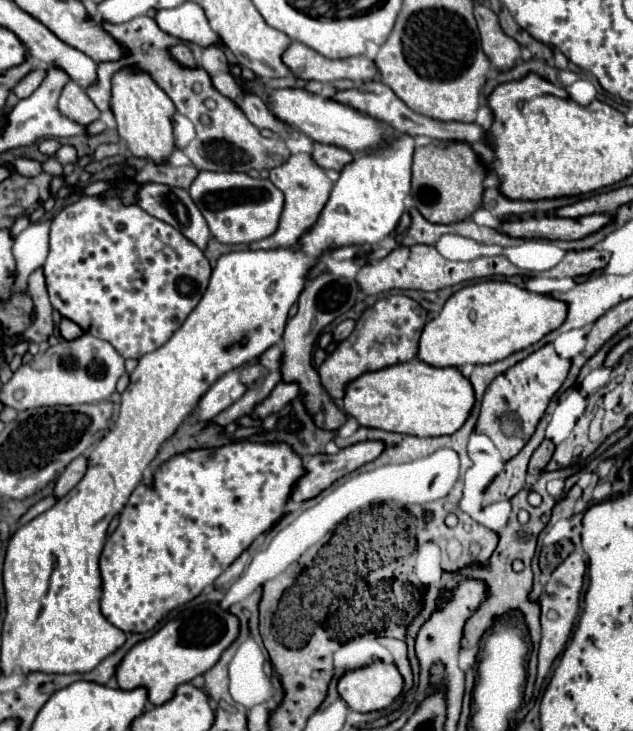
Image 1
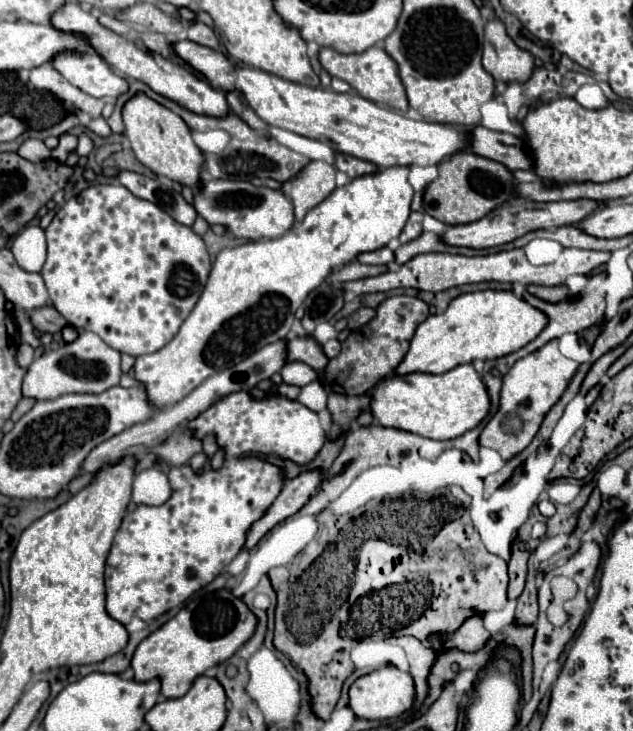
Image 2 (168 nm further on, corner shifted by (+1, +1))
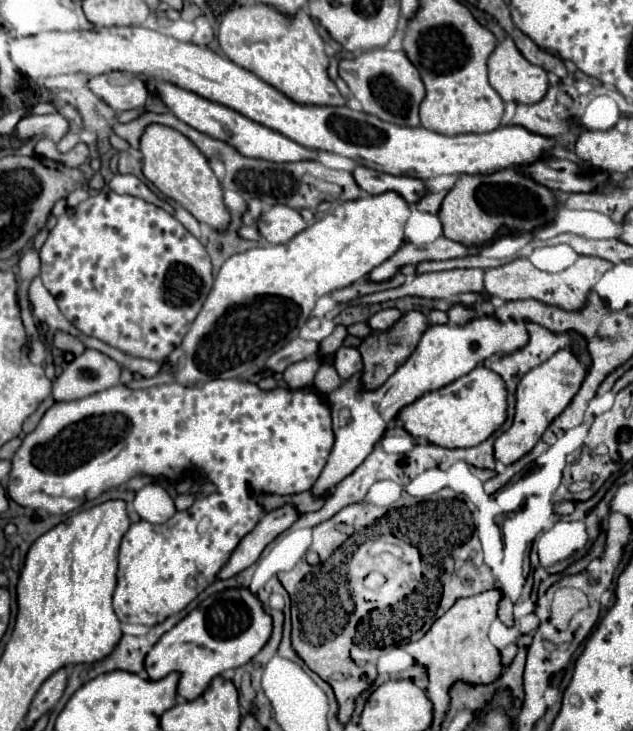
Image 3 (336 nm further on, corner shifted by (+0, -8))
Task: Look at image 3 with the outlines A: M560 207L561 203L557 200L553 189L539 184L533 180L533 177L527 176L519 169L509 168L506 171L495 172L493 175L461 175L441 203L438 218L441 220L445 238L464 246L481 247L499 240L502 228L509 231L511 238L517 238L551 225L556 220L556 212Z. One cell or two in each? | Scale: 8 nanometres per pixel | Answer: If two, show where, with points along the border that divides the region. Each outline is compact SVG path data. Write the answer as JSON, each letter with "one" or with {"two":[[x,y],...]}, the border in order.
{"A":"one"}

